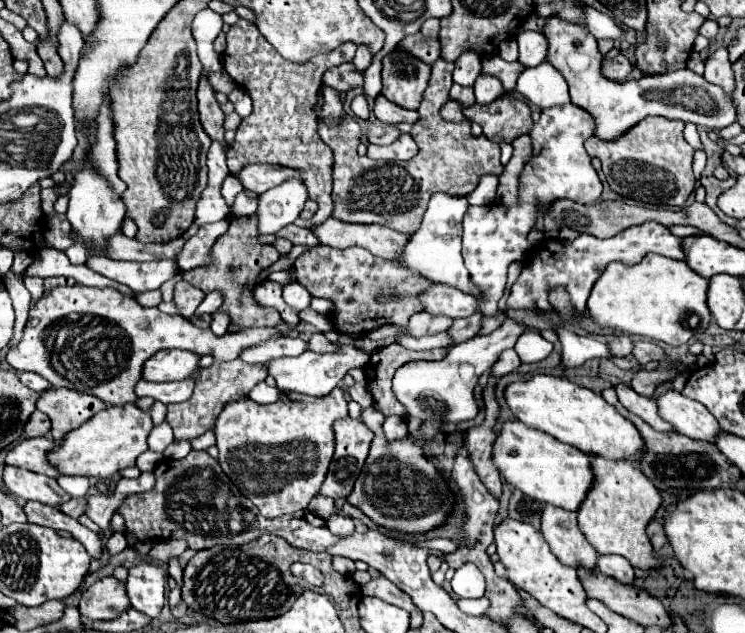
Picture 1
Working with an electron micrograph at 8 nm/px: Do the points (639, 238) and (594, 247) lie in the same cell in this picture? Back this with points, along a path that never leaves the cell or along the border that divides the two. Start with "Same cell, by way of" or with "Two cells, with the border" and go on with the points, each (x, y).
Same cell, by way of (616, 245)

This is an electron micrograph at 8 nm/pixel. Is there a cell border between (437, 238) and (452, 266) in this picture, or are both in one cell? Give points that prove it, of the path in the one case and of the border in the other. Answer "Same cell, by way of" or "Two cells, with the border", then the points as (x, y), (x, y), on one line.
Same cell, by way of (438, 252)

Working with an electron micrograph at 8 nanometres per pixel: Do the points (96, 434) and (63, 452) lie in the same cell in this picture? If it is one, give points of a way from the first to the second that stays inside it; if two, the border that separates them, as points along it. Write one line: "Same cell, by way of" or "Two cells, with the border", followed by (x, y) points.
Same cell, by way of (76, 441)

